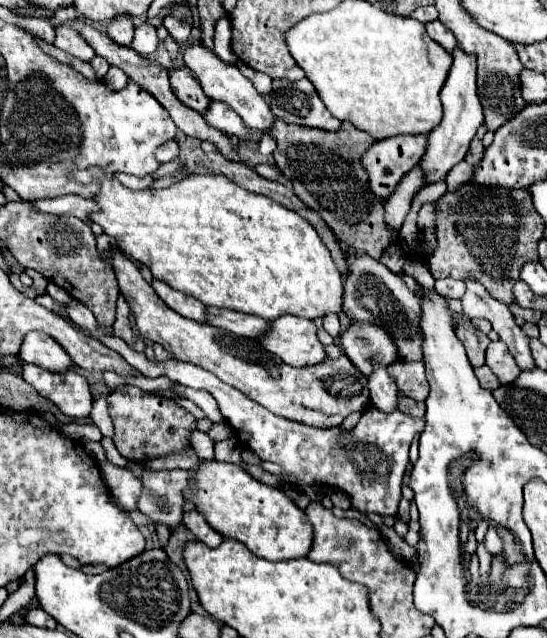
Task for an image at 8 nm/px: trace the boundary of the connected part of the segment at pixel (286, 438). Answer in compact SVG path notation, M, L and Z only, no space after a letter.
M78 302L68 304L68 318L80 326L92 330L98 340L102 340L106 346L112 350L120 352L124 360L140 370L144 376L162 376L166 374L170 380L180 382L190 388L204 388L208 390L214 400L218 402L218 408L224 416L224 420L234 428L236 440L248 446L254 454L258 454L260 460L274 462L282 466L284 474L276 476L280 484L294 484L294 486L332 486L350 496L350 502L356 510L360 512L374 512L380 516L396 516L398 514L398 502L402 498L400 486L402 478L408 466L408 448L416 436L422 434L424 430L424 420L422 418L412 418L410 414L400 412L398 408L392 412L382 412L374 406L366 408L362 412L360 422L352 430L344 430L342 426L334 428L316 428L308 426L302 422L294 422L282 416L272 414L258 402L252 402L246 394L238 392L236 388L224 384L220 378L216 378L212 372L190 364L182 360L168 360L168 362L150 362L144 354L134 352L132 348L126 346L124 340L116 336L106 336L98 332L98 322L94 314Z

